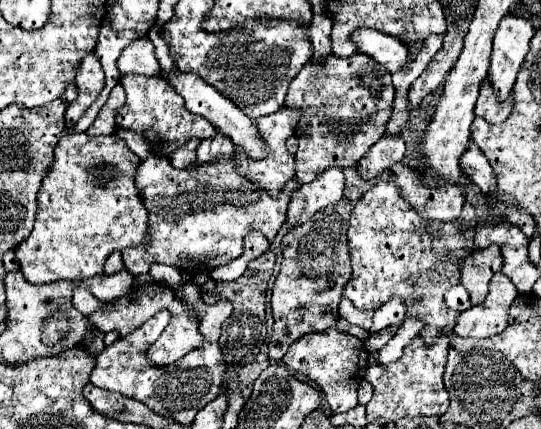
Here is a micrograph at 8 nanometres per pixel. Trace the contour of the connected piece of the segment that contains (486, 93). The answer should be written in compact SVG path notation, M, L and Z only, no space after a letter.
M484 80L480 86L474 114L484 118L490 124L502 124L512 112L512 106L514 106L512 100L514 100L514 92L510 92L510 96L504 100L504 104L498 104L498 96L494 96L494 90L490 88L490 80Z

